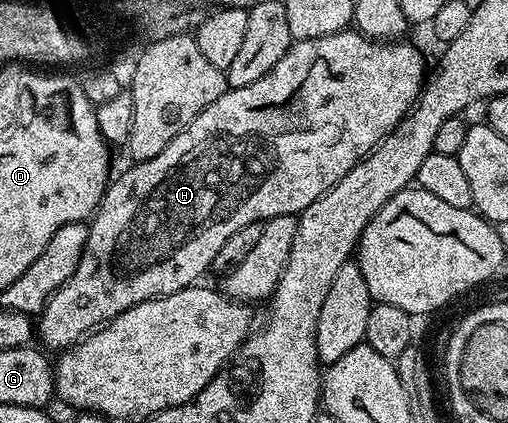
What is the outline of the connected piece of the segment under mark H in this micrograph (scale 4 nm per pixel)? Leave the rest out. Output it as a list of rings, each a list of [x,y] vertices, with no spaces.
[[[349,28],[339,30],[337,34],[330,36],[318,36],[301,42],[293,41],[286,56],[282,56],[282,60],[278,60],[278,64],[274,64],[274,68],[270,68],[270,72],[266,72],[262,80],[254,80],[254,84],[246,84],[246,88],[229,88],[222,96],[218,96],[218,100],[214,100],[214,104],[210,104],[201,114],[194,116],[192,123],[182,132],[178,132],[178,136],[174,136],[174,140],[170,140],[170,144],[166,144],[166,148],[158,152],[158,156],[129,165],[130,168],[125,174],[120,174],[117,178],[115,175],[111,179],[91,219],[86,248],[82,252],[82,260],[78,260],[78,268],[74,268],[74,276],[70,276],[70,280],[62,284],[62,288],[52,293],[51,300],[38,315],[38,338],[45,342],[43,345],[49,351],[63,352],[69,346],[76,345],[89,332],[126,312],[126,308],[134,308],[134,304],[142,304],[146,300],[170,296],[182,288],[199,283],[203,279],[200,277],[211,271],[214,256],[218,256],[218,248],[222,248],[222,244],[226,244],[226,240],[230,240],[234,232],[255,222],[263,224],[270,218],[287,214],[298,216],[310,204],[314,204],[314,200],[318,200],[327,190],[334,188],[334,184],[338,184],[338,180],[342,180],[342,176],[346,176],[350,168],[354,168],[365,156],[371,154],[380,145],[380,141],[392,133],[405,114],[411,111],[416,99],[420,97],[425,81],[424,58],[408,40],[373,40]]]

